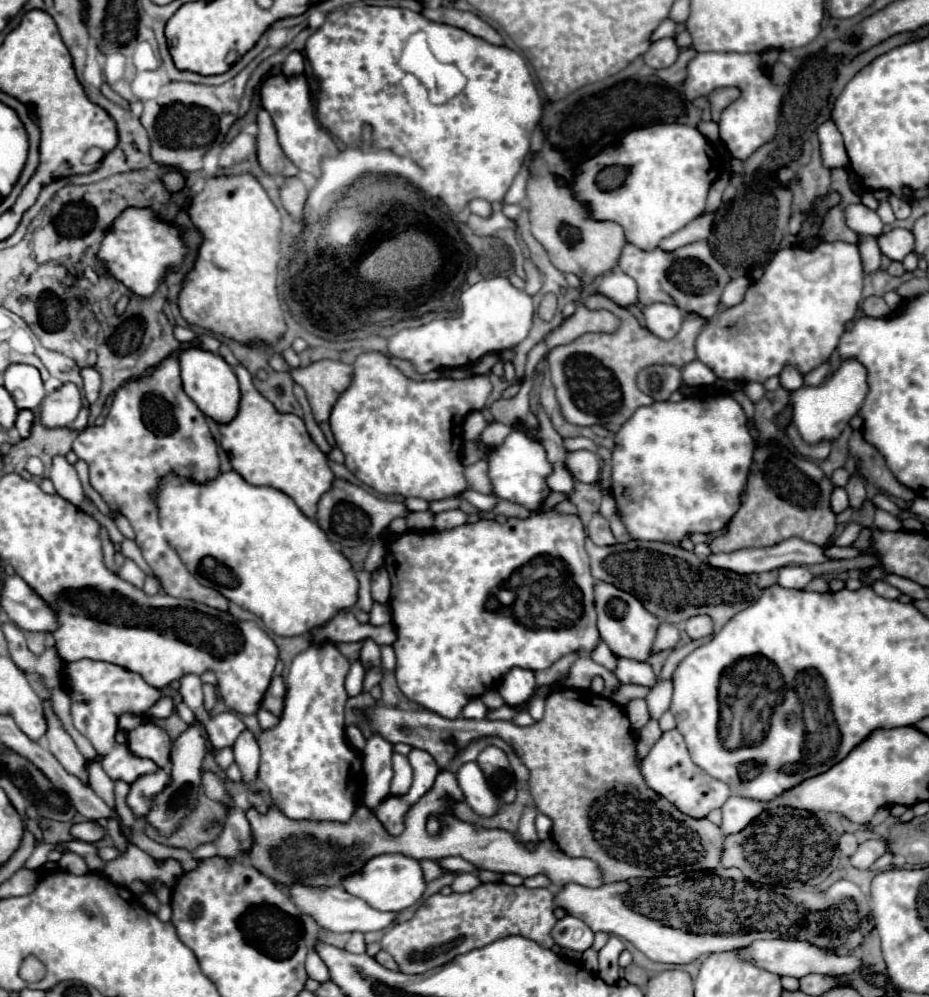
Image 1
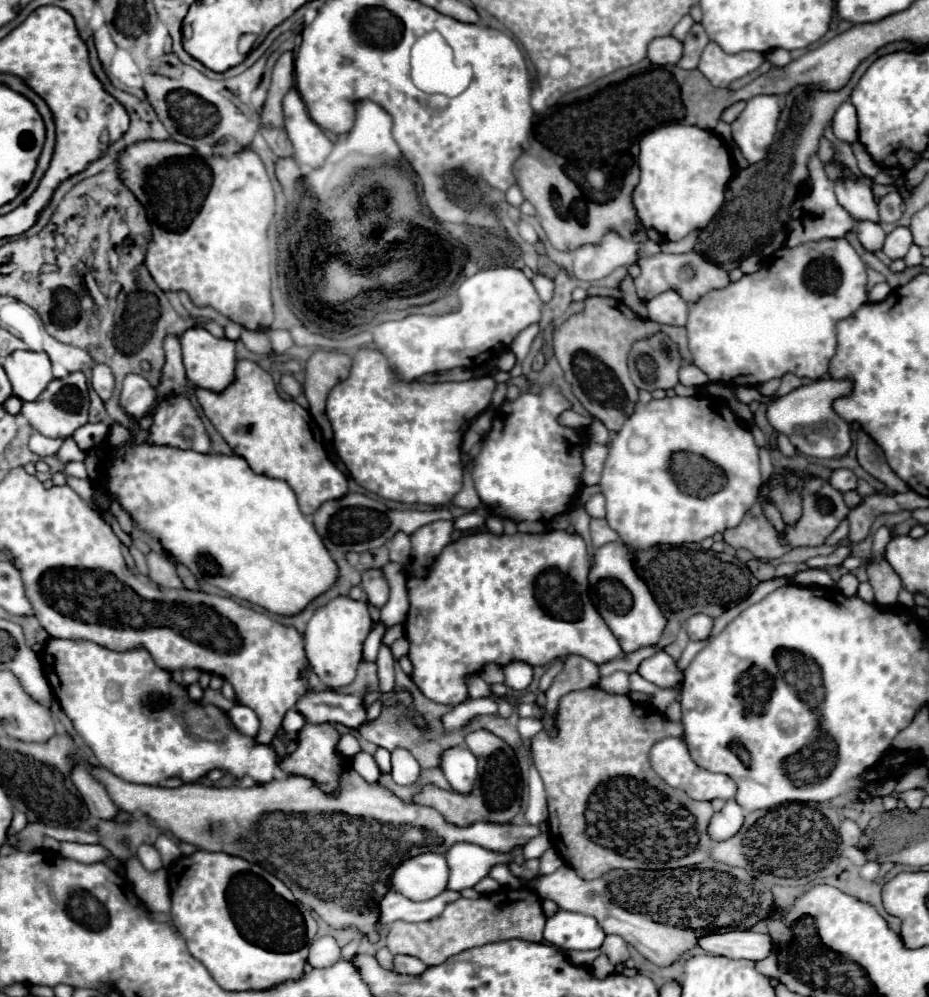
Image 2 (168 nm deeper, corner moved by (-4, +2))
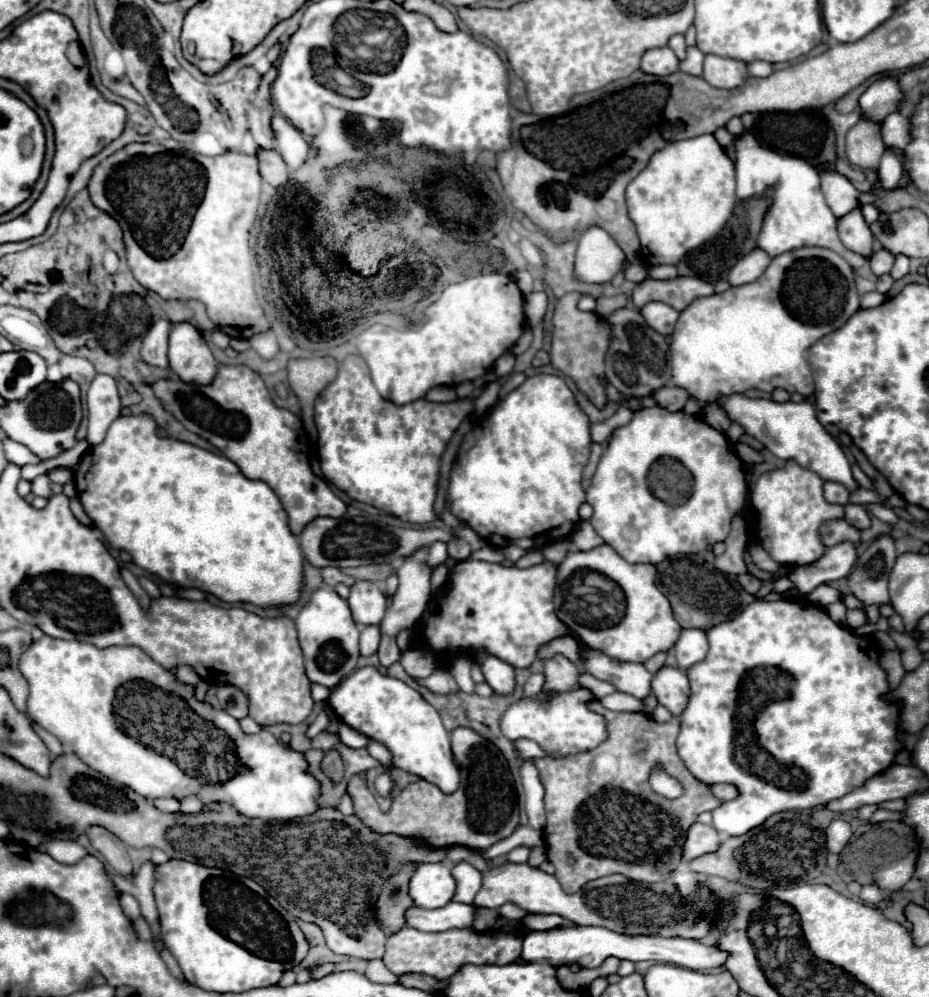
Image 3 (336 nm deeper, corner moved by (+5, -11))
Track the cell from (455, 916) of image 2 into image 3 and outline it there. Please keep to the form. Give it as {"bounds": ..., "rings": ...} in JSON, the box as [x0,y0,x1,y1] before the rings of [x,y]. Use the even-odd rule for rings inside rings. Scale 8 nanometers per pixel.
{"bounds":[383,927,521,979],"rings":[[[405,927],[405,929],[401,929],[401,933],[387,937],[387,951],[385,951],[383,963],[395,975],[423,973],[423,975],[431,975],[437,979],[449,979],[463,965],[469,965],[469,963],[471,965],[507,965],[507,963],[517,961],[519,955],[521,955],[521,935],[511,935],[511,933],[507,933],[507,935],[505,933],[479,935],[475,929],[449,929],[449,931],[441,931],[441,933],[423,933],[419,929]]]}

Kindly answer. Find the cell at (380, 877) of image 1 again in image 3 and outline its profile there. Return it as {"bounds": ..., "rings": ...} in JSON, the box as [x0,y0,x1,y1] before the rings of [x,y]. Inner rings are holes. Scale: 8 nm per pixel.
{"bounds":[409,863,457,909],"rings":[[[421,863],[409,883],[409,893],[417,907],[437,909],[447,905],[455,895],[457,883],[451,873],[451,865],[439,863]]]}

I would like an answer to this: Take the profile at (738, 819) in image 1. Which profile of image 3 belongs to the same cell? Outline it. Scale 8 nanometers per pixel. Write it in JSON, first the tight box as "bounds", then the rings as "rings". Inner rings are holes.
{"bounds":[683,823,721,861],"rings":[[[693,823],[687,831],[685,845],[683,845],[683,861],[691,861],[699,855],[711,853],[721,845],[721,835],[711,827],[711,825],[701,825]]]}

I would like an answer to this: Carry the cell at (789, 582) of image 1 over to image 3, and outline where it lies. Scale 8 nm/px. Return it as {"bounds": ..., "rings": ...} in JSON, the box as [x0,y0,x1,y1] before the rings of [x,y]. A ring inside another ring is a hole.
{"bounds":[809,585,843,607],"rings":[[[819,585],[819,587],[809,595],[809,599],[811,599],[815,605],[827,607],[827,605],[831,605],[831,603],[835,603],[835,601],[841,601],[843,595],[841,595],[837,589],[829,587],[829,585]]]}

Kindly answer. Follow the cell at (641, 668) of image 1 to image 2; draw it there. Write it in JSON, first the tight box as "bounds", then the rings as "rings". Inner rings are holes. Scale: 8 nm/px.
{"bounds":[638,650,682,688],"rings":[[[664,650],[656,652],[652,658],[642,660],[638,674],[660,688],[680,688],[682,684],[682,674],[676,670],[676,662]]]}

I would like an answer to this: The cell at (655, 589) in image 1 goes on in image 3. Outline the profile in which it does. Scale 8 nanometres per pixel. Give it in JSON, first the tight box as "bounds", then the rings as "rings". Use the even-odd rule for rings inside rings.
{"bounds":[657,557,743,631],"rings":[[[673,557],[659,563],[657,569],[659,583],[671,601],[673,617],[681,627],[697,627],[701,631],[709,631],[711,627],[737,617],[743,609],[739,587],[725,573],[697,557]]]}

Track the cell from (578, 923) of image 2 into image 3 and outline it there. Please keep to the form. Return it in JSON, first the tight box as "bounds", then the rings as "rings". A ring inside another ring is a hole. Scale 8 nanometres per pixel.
{"bounds":[521,927,725,971],"rings":[[[573,927],[573,929],[549,929],[549,931],[529,931],[523,937],[523,951],[521,951],[521,959],[525,963],[539,963],[545,961],[553,967],[561,967],[561,965],[573,965],[577,963],[579,967],[599,967],[607,957],[617,957],[617,959],[627,959],[627,961],[657,961],[657,963],[671,963],[671,965],[679,965],[679,967],[687,967],[693,971],[703,971],[703,969],[711,969],[711,967],[719,967],[725,963],[725,953],[721,953],[717,947],[707,947],[699,941],[693,939],[683,939],[683,937],[659,937],[659,935],[621,935],[615,933],[611,929],[605,927]]]}

